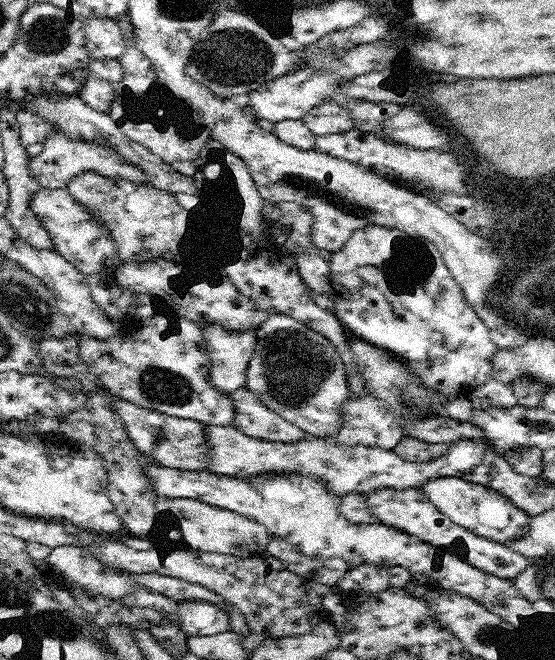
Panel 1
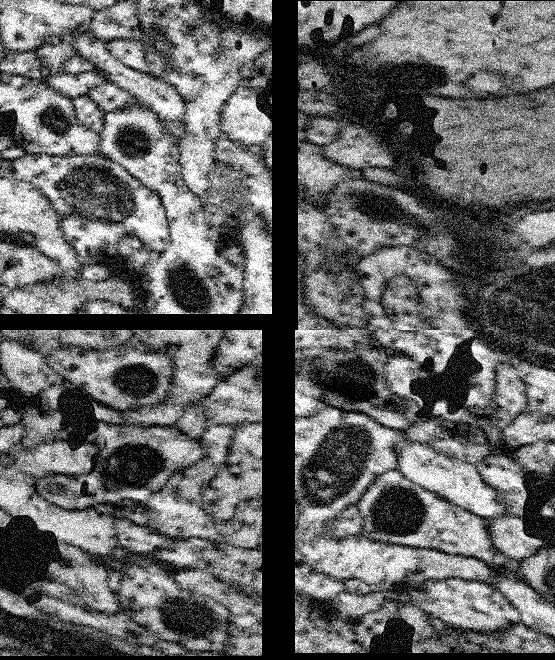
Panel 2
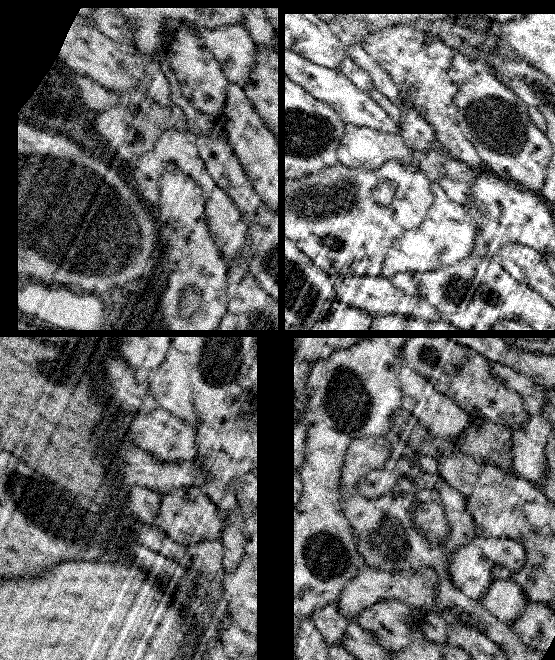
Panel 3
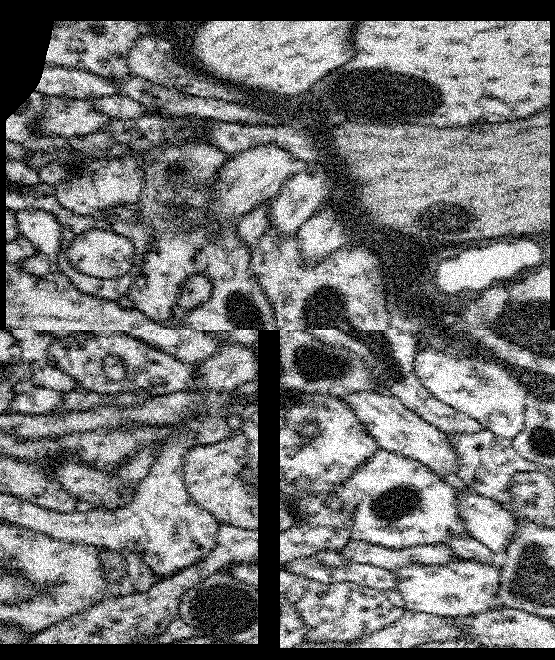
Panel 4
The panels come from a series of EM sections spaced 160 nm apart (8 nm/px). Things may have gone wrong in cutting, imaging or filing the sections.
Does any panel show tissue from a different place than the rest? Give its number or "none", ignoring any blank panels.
none

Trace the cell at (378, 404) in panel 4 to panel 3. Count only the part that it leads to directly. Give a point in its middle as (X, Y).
(257, 150)

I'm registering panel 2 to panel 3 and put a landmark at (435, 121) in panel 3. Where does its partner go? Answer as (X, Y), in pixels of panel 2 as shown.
(249, 594)

